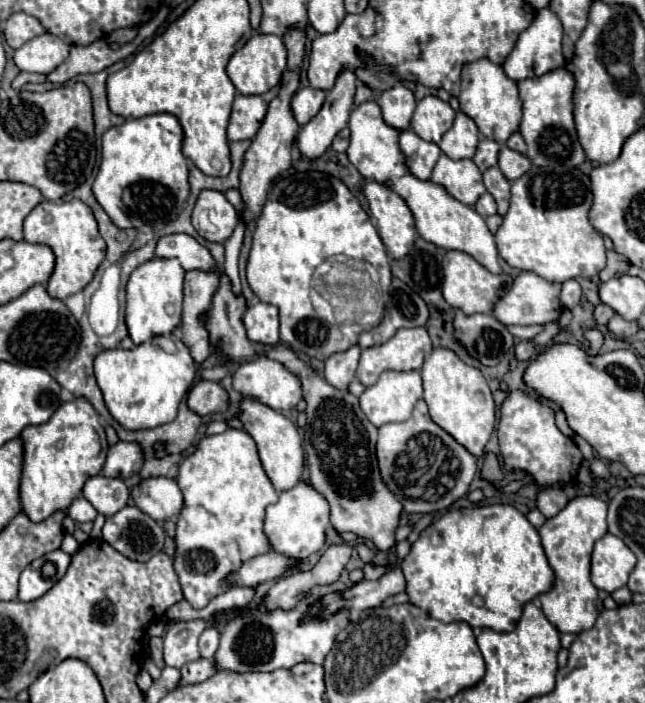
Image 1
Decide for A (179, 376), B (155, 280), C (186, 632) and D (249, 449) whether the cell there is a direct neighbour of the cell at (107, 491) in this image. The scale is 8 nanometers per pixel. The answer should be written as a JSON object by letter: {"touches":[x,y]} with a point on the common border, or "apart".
{"A":"apart","B":"apart","C":"apart","D":"apart"}

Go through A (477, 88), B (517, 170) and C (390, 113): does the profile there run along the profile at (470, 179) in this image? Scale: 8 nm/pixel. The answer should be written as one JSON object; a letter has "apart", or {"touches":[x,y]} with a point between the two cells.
{"A":"apart","B":"apart","C":"apart"}

